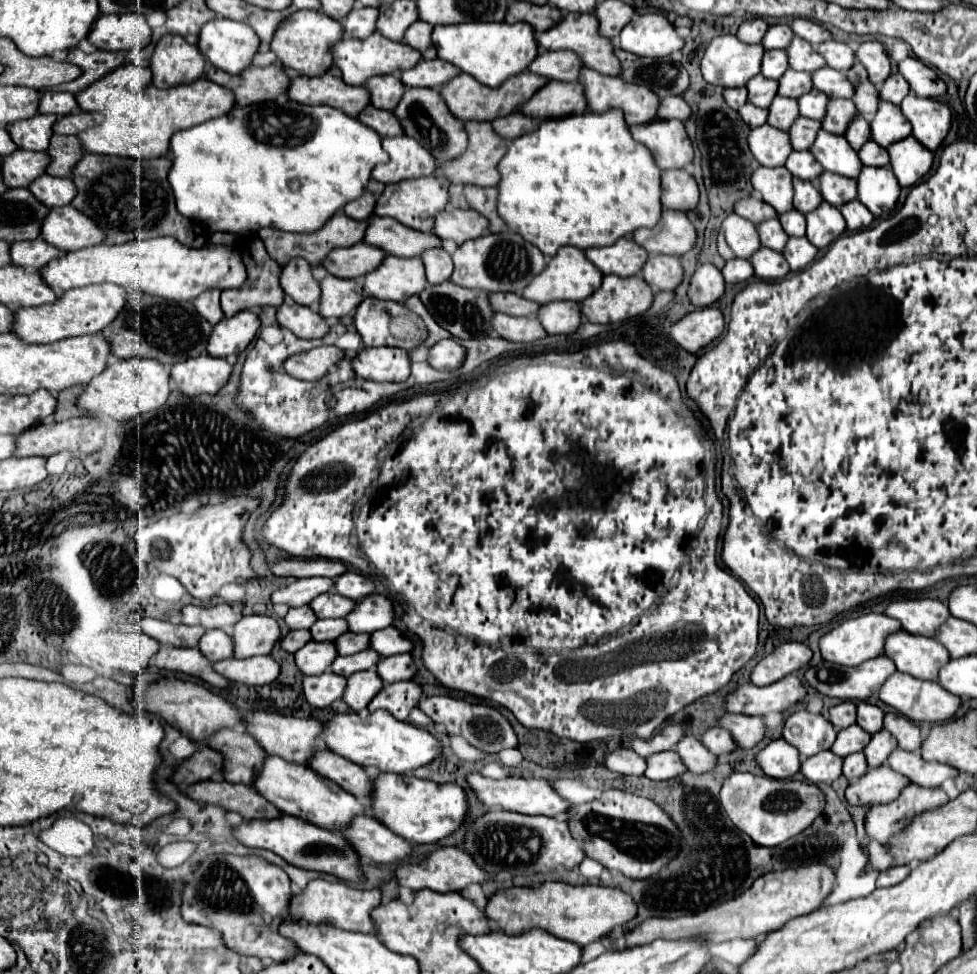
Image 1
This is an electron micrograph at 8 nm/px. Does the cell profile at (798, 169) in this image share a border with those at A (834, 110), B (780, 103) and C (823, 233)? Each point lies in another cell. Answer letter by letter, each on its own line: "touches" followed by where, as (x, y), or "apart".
A: apart
B: apart
C: apart

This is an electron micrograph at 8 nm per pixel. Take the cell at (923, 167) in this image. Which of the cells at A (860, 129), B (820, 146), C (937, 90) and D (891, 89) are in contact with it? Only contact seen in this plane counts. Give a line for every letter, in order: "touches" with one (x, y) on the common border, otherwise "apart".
A: apart
B: apart
C: apart
D: apart

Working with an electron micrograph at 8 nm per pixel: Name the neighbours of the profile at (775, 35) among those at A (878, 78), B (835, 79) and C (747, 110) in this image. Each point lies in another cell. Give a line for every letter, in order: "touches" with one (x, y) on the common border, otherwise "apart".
A: apart
B: apart
C: apart

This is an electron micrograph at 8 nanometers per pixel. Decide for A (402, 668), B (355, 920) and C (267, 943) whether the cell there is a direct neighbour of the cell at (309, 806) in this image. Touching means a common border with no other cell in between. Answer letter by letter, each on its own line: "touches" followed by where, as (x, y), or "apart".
A: apart
B: apart
C: apart

